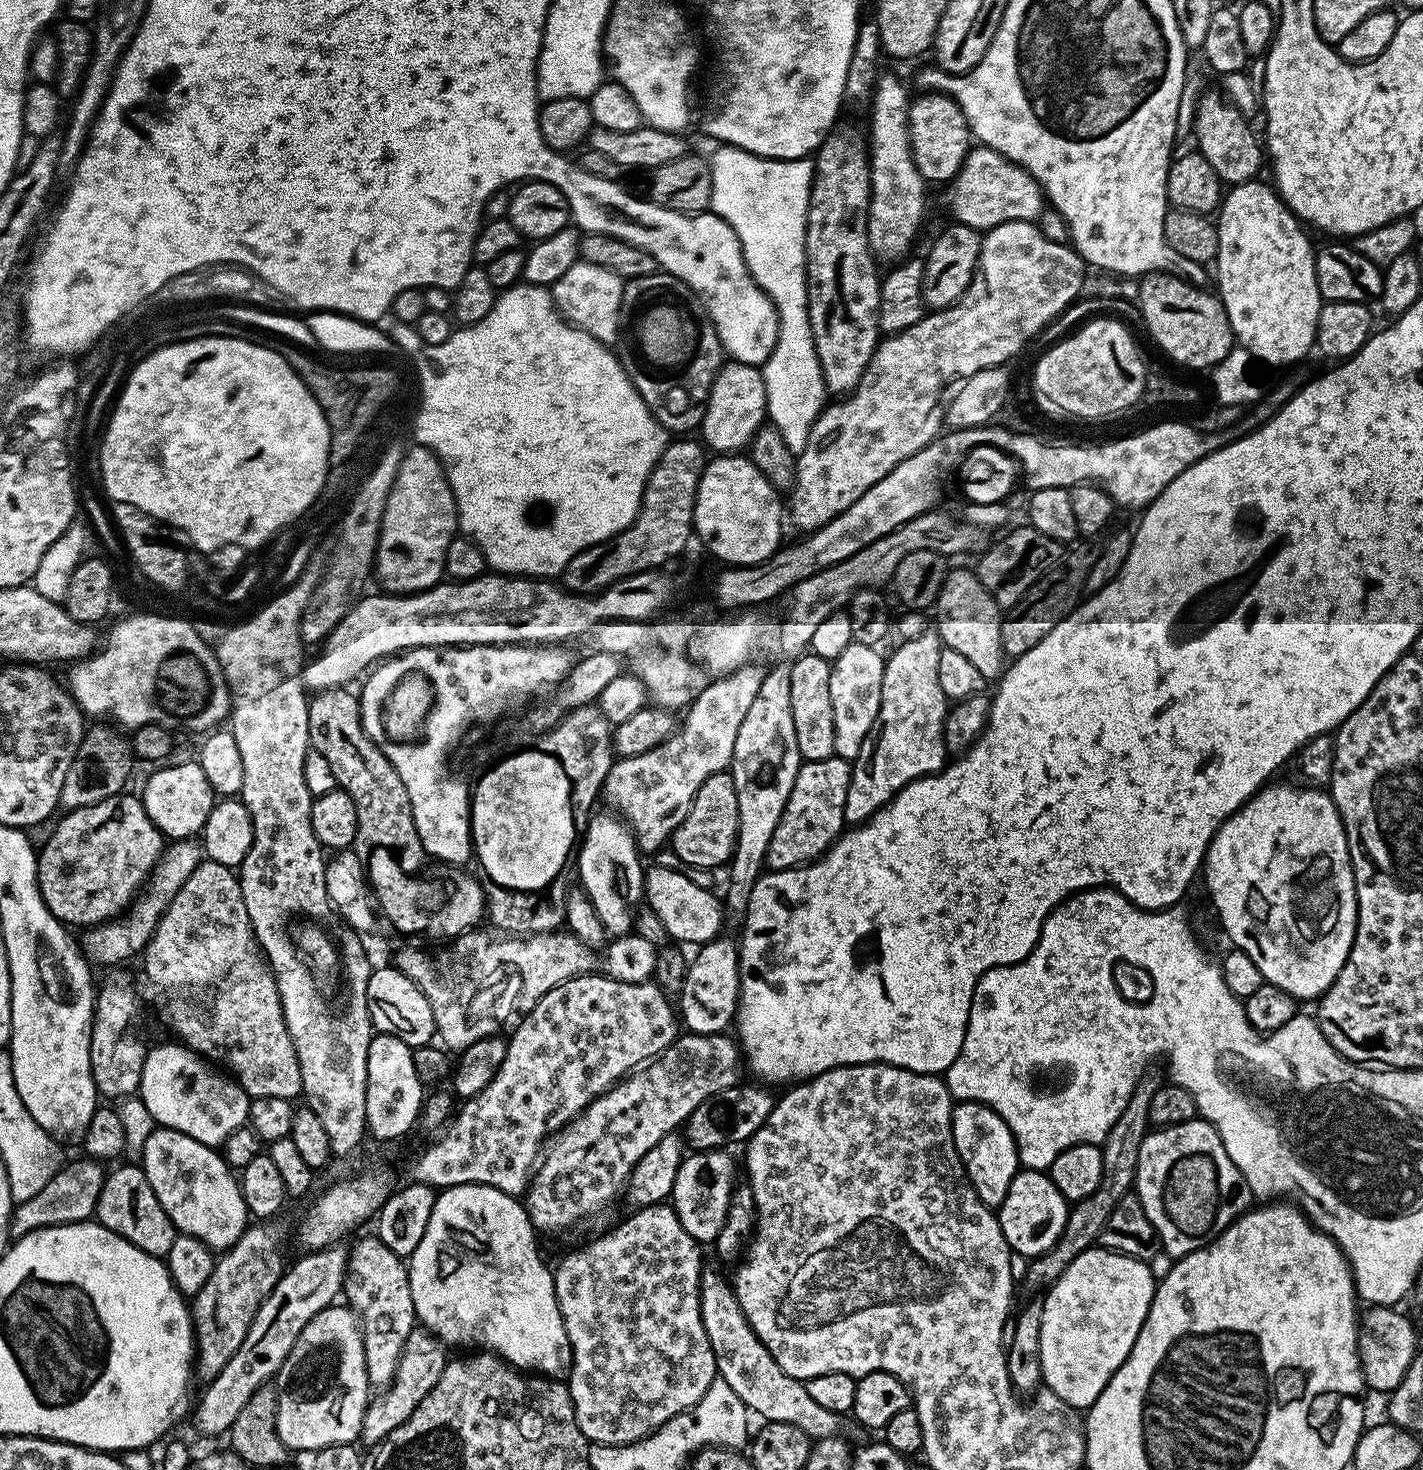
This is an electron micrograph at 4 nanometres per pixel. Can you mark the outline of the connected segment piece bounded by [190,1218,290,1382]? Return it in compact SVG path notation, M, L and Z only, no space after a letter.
M273 1218L253 1223L244 1229L244 1233L217 1259L206 1286L198 1290L191 1301L192 1331L196 1338L194 1372L201 1381L213 1380L222 1366L234 1358L242 1338L250 1330L262 1302L274 1290L276 1283L284 1277L284 1243L290 1240L290 1232Z

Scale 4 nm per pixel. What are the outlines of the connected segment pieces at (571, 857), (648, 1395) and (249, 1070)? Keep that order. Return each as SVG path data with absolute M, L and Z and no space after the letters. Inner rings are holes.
M575 849L564 853L562 864L552 874L552 878L546 880L542 886L534 886L534 888L520 888L520 886L504 884L504 882L500 882L498 878L494 878L490 874L484 860L476 860L478 876L484 886L486 912L489 922L491 920L498 929L504 931L501 933L516 936L557 931L565 923L566 900L572 886L570 880L572 878L573 881L574 878L574 865L577 858L578 854Z
M671 1203L651 1204L645 1208L635 1209L621 1222L617 1228L589 1242L585 1248L572 1252L560 1265L555 1265L556 1301L566 1326L566 1334L572 1347L572 1371L566 1377L568 1393L574 1402L574 1414L582 1434L593 1444L607 1444L610 1447L638 1443L652 1432L659 1430L664 1423L676 1415L692 1408L710 1389L717 1375L714 1351L711 1350L710 1339L703 1325L702 1310L700 1309L700 1262L701 1245L682 1226L676 1209Z
M207 858L201 859L178 894L172 896L168 909L160 915L160 921L144 948L142 959L144 972L160 995L160 1012L165 1022L180 1035L178 1040L183 1047L192 1049L217 1065L225 1064L220 1066L231 1073L249 1097L295 1101L303 1093L298 1054L284 1025L284 1011L280 1005L276 978L256 942L252 923L246 919L240 882L233 869ZM204 992L212 995L208 1020L204 1020Z

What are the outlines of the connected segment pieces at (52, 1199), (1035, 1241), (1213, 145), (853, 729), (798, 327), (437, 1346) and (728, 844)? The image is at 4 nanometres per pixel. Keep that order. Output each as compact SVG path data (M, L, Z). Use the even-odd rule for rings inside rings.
M83 1158L69 1168L61 1167L46 1186L25 1201L17 1203L12 1210L10 1232L19 1238L30 1234L36 1228L49 1228L55 1224L78 1224L87 1221L96 1211L96 1199L104 1185L105 1169L91 1158Z
M1040 1170L1017 1172L998 1209L1002 1234L1008 1247L1017 1257L1024 1256L1023 1258L1035 1258L1050 1250L1056 1245L1066 1226L1069 1207L1069 1201L1065 1200L1058 1186L1054 1186L1051 1175Z
M1205 91L1196 104L1195 147L1204 155L1206 162L1214 166L1214 174L1218 174L1225 185L1235 186L1247 180L1255 180L1261 175L1260 167L1266 164L1261 141L1260 144L1256 141L1251 126L1244 121L1247 120L1245 113L1219 91L1216 92Z
M854 642L850 646L846 646L846 650L842 650L842 654L838 654L836 660L831 661L830 706L834 706L834 730L836 731L834 746L836 755L849 762L855 760L858 750L862 750L862 742L866 742L874 722L878 720L878 710L882 702L882 674L885 662L885 657L879 656L878 653L876 648Z
M731 146L717 147L717 152L710 156L712 166L712 202L711 211L721 216L732 227L738 242L742 246L744 265L776 307L780 315L778 342L770 358L762 366L761 372L767 390L767 408L771 425L778 429L793 454L804 451L808 444L812 424L823 412L828 391L821 376L821 366L817 351L814 350L813 332L810 330L808 310L808 274L805 262L805 238L808 229L808 203L812 189L811 159L770 160L766 156L756 156L741 148Z
M417 1326L412 1328L409 1338L406 1340L404 1352L400 1358L395 1378L388 1389L385 1389L376 1399L369 1403L366 1414L363 1416L363 1428L360 1431L361 1443L375 1446L387 1437L390 1432L396 1429L410 1418L414 1407L426 1396L442 1378L442 1370L446 1363L445 1345L441 1344L438 1337L433 1336L427 1328Z
M725 770L706 778L686 814L686 818L675 828L670 837L670 848L676 851L681 865L692 868L722 869L732 859L736 849L739 830L738 794L731 771Z

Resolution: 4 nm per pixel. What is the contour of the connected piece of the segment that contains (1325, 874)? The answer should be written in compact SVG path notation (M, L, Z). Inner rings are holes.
M1276 782L1269 783L1267 786L1261 787L1260 791L1253 795L1252 799L1245 800L1244 805L1241 808L1236 809L1236 813L1227 817L1221 823L1220 829L1212 834L1212 839L1207 841L1206 855L1204 857L1204 863L1202 865L1202 880L1208 883L1208 892L1212 895L1212 904L1216 907L1216 912L1220 915L1220 924L1224 927L1226 935L1232 939L1230 942L1232 948L1241 948L1246 954L1250 954L1250 958L1254 962L1254 966L1258 966L1258 970L1262 970L1265 981L1274 986L1278 986L1282 990L1286 990L1286 994L1290 994L1297 1000L1297 1002L1304 1002L1304 1000L1312 1000L1312 1002L1319 1001L1323 996L1325 990L1331 986L1332 983L1338 978L1338 974L1342 970L1342 966L1346 962L1346 958L1350 954L1352 949L1352 943L1354 942L1354 934L1356 933L1356 873L1352 870L1352 859L1350 858L1350 850L1348 849L1348 835L1344 829L1344 819L1340 816L1338 806L1332 800L1331 795L1327 791L1319 788L1310 788L1307 786L1295 786L1291 788L1288 784L1275 784Z

